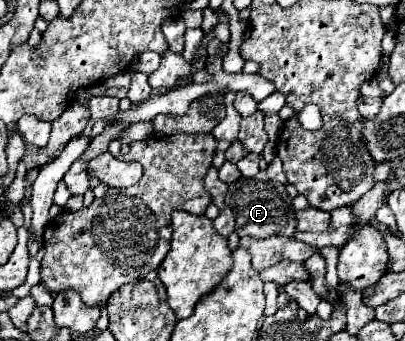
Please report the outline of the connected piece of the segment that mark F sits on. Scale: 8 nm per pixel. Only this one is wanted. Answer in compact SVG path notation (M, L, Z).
M259 171L255 177L251 179L237 179L235 183L229 185L225 203L231 207L231 211L235 211L237 217L237 235L245 237L271 237L271 235L287 235L293 237L295 233L295 209L293 209L293 201L285 191L285 185L275 183L267 177L265 171Z

